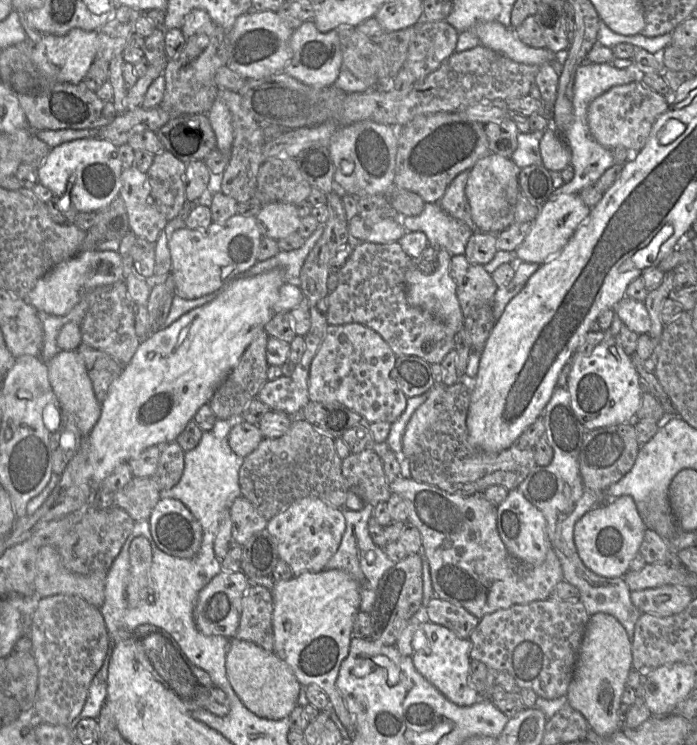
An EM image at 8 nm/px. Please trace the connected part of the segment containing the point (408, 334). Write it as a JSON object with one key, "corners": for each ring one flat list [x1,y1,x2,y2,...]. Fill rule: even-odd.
{"corners":[[399,241,385,244,355,242,345,264,338,269,338,285,328,297,327,322,329,325,362,324,377,332,396,356,418,356,429,363,441,363,455,346,455,334,439,319,420,308,410,305,406,296,405,273,413,260,403,251]]}

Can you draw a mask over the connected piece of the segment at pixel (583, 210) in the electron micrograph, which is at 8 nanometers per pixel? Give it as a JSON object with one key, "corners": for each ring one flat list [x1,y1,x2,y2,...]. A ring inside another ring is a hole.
{"corners":[[578,193,561,194,555,200,548,200,540,206,540,211,532,222,525,240,515,250,517,261,540,265,547,262,567,245,590,211,591,208,582,201]]}

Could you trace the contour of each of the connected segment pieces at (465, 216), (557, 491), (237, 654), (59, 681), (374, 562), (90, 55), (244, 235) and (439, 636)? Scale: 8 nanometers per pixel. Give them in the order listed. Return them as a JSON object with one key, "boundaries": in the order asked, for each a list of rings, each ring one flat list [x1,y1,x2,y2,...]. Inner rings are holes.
{"boundaries":[[[465,170,457,175,448,185,443,197,438,203,444,212,464,222,475,232,479,230,477,230,472,220,470,206,465,194,468,176,469,170]],[[557,386,555,388,549,402,543,410,543,418,545,424,545,437,548,444,553,449,553,459,547,466,535,466,517,489,543,514,546,520,548,538,562,567,563,580,578,589,579,600,585,606,587,613,590,616,599,612,612,615,624,627,628,638,631,640,634,636,635,624,642,613,632,603,630,598,631,591,624,582,623,577,606,578,589,570,580,559,574,543,575,524,588,511,596,506,600,506,600,503,598,503,598,495,586,489,582,482,579,469,579,454,584,435,587,431,576,417,571,407,570,393,566,387],[565,487,569,488,569,496,564,494]],[[231,638,226,657,229,682,243,704,254,714,270,720,289,717,298,705,302,685,289,667,274,653,255,643]],[[74,595,38,598,29,636,38,667,34,714,39,722,70,726,81,713,91,681,103,665,111,646,111,637,100,608]],[[368,503,358,511,343,509,346,529,337,552,330,558,325,568,345,571,356,580,360,591,359,610,365,613,370,613,374,606,381,578,396,564,386,555,383,548,373,542,370,536,368,523,373,511,374,506]],[[74,28,65,35,42,34,40,41,33,47,32,61,40,72,55,81,77,84,83,80,96,58,98,49,97,31]],[[238,213,225,222,212,222,207,228,174,231,169,249,176,294,195,299,222,290,258,261,262,237,256,217]],[[423,621,419,628,427,636,430,654,414,651,411,657,417,671,454,704,471,706,478,702,480,696,469,681,470,640,462,639,448,628,429,621]]]}

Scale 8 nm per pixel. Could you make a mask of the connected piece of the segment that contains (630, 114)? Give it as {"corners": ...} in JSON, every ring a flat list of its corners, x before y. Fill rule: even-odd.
{"corners":[[641,81,612,87,595,98,588,107,588,124,594,139,604,147,623,146,632,154,645,145,656,120,669,108,666,96]]}

